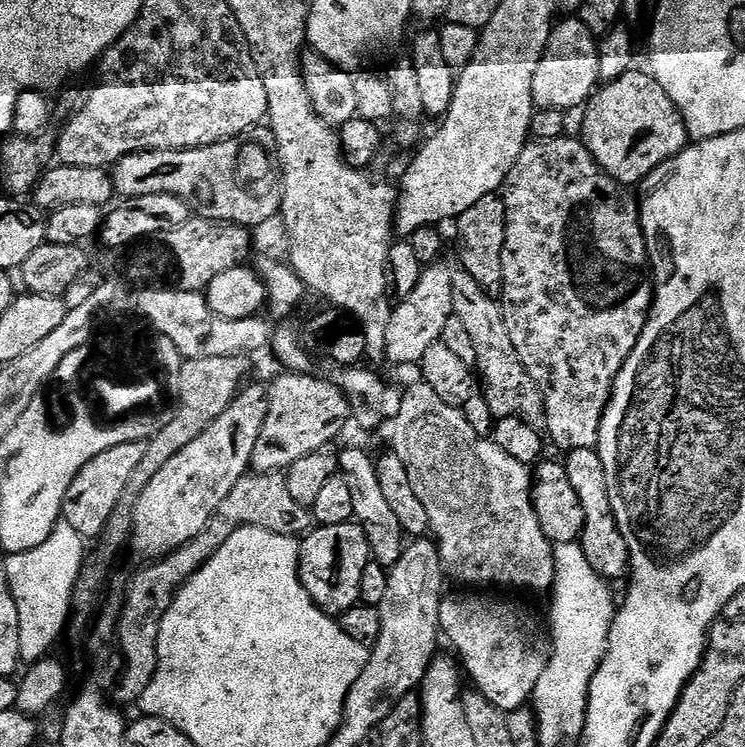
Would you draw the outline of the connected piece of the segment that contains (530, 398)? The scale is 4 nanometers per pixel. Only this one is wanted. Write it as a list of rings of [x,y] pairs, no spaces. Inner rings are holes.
[[[460,270],[452,281],[454,286],[454,315],[466,325],[466,331],[474,341],[476,355],[475,371],[482,385],[484,401],[490,406],[496,420],[502,418],[522,418],[526,422],[540,426],[544,423],[544,396],[540,387],[530,378],[526,366],[518,358],[514,350],[514,342],[510,342],[510,334],[506,330],[504,309],[499,299],[489,294],[468,273]]]

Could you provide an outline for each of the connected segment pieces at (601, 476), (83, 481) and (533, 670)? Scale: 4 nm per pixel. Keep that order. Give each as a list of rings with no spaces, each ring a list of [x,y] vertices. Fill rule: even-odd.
[[[595,448],[574,450],[567,453],[563,466],[578,499],[582,502],[585,514],[585,525],[582,526],[578,543],[586,559],[607,582],[623,581],[629,575],[628,551],[626,538],[622,538],[622,530],[618,530],[618,522],[612,513],[610,496],[606,490],[606,470],[602,470],[602,458]],[[624,576],[624,577],[623,577]]]
[[[138,440],[122,442],[122,446],[110,446],[110,450],[102,450],[102,454],[90,458],[90,462],[78,470],[78,478],[70,482],[70,490],[66,490],[63,523],[74,526],[85,541],[92,542],[100,537],[106,522],[110,522],[110,514],[114,514],[114,506],[118,506],[122,498],[122,490],[126,490],[126,482],[130,482],[130,474],[134,474],[147,449],[147,443]]]
[[[445,595],[440,602],[440,631],[445,641],[456,647],[455,655],[463,671],[481,692],[505,714],[513,714],[532,699],[535,683],[546,663],[546,652],[536,648],[536,632],[528,625],[524,608],[511,608],[488,596]]]

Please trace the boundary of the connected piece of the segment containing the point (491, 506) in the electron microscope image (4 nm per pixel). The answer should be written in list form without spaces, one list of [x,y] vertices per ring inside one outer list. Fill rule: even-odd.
[[[417,382],[417,384],[410,385],[408,389],[406,387],[403,389],[402,406],[396,415],[394,427],[396,429],[392,432],[391,451],[396,452],[398,458],[402,458],[402,463],[406,466],[406,474],[410,478],[410,486],[414,486],[414,494],[418,494],[422,506],[426,506],[426,514],[430,517],[430,532],[437,548],[440,549],[440,561],[444,563],[445,573],[451,579],[453,576],[454,579],[461,580],[464,584],[505,584],[508,588],[529,588],[532,592],[547,593],[555,582],[554,545],[542,532],[538,515],[532,505],[533,473],[529,465],[510,458],[510,454],[506,454],[506,450],[499,448],[491,438],[477,432],[472,421],[464,417],[461,409],[442,402],[442,398],[438,398],[438,394],[434,394],[434,390],[430,390],[430,386],[423,382]]]

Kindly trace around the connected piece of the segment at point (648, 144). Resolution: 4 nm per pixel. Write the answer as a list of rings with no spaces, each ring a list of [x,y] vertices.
[[[629,70],[622,74],[622,78],[601,83],[582,109],[584,145],[590,150],[598,166],[602,166],[602,170],[610,174],[610,178],[625,186],[639,185],[655,168],[674,158],[690,143],[682,114],[678,114],[674,102],[670,102],[670,94],[666,94],[666,90],[662,90],[662,86],[658,86],[658,82],[647,71],[636,71]]]

